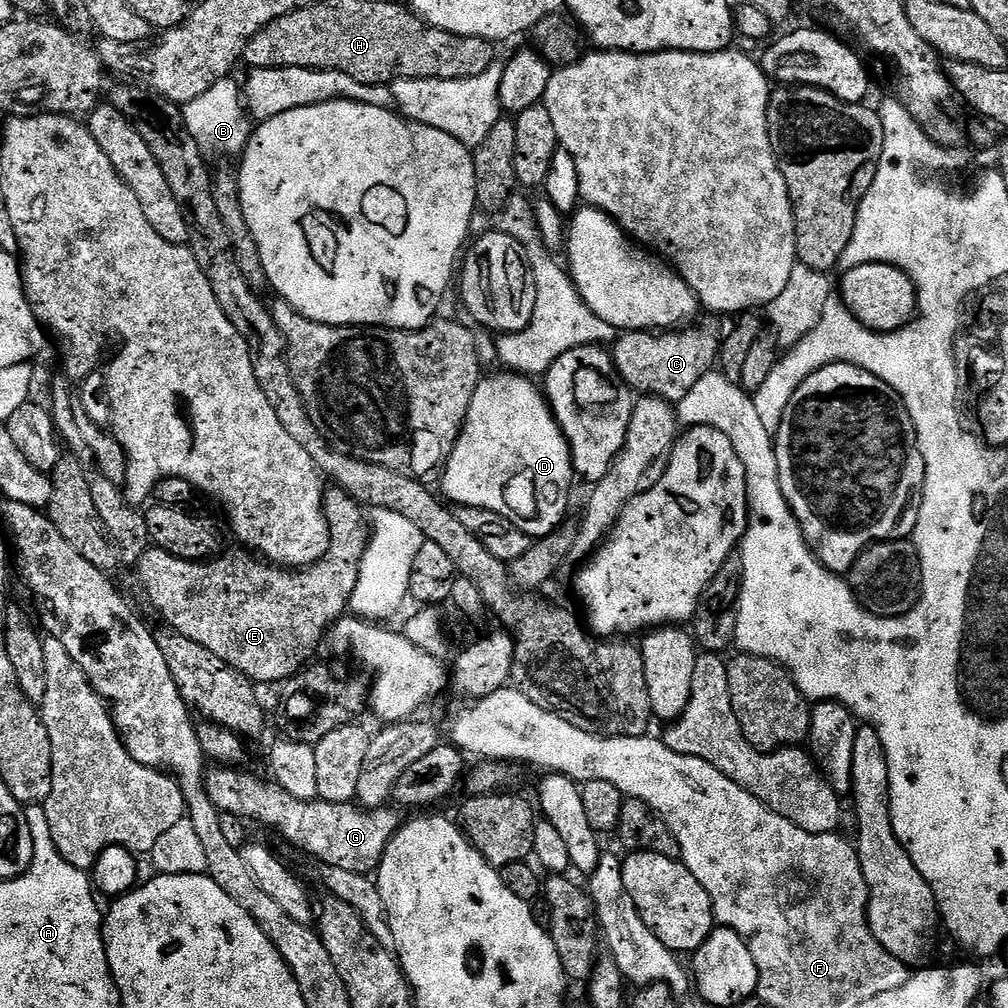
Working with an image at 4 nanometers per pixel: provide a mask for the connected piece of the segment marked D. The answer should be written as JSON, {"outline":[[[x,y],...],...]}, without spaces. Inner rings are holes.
{"outline":[[[508,370],[501,371],[501,373],[501,376],[485,375],[481,379],[480,385],[474,390],[472,401],[468,403],[468,413],[464,419],[464,426],[460,429],[460,436],[456,440],[456,445],[452,447],[452,453],[448,455],[447,461],[442,468],[442,473],[444,472],[444,492],[442,491],[442,496],[445,501],[451,502],[456,506],[485,508],[488,512],[498,514],[502,518],[509,520],[514,526],[518,526],[518,530],[522,530],[530,538],[549,536],[551,532],[561,527],[566,520],[564,511],[568,508],[568,483],[574,480],[572,455],[568,449],[564,432],[561,431],[555,417],[552,415],[543,391],[537,385],[535,388],[532,385],[535,383],[523,374],[513,374]]]}

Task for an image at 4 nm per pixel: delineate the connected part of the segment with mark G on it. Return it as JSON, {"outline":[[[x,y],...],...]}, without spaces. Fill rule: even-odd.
{"outline":[[[216,766],[213,769],[204,777],[204,789],[220,813],[234,814],[245,821],[253,820],[256,824],[276,828],[282,839],[289,840],[294,847],[301,848],[306,855],[321,860],[319,863],[329,868],[365,874],[379,869],[384,848],[402,824],[401,813],[391,812],[388,806],[365,810],[352,802],[335,804],[319,798],[299,800],[271,779],[239,776],[236,773],[239,771],[230,766]]]}

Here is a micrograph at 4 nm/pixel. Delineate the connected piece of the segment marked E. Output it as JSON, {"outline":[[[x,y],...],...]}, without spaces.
{"outline":[[[332,486],[325,491],[324,517],[332,530],[332,564],[321,562],[303,570],[285,570],[247,551],[225,551],[207,562],[180,560],[166,550],[151,546],[142,555],[138,565],[140,584],[153,610],[168,623],[165,625],[171,631],[190,638],[190,642],[198,642],[198,646],[206,646],[210,654],[222,658],[222,662],[248,677],[253,685],[276,684],[279,680],[284,682],[301,671],[304,651],[314,647],[320,635],[328,627],[329,631],[349,611],[366,543],[366,516],[360,512],[363,512],[361,505],[342,489]]]}

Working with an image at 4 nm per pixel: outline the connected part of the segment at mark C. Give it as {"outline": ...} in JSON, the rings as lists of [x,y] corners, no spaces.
{"outline":[[[704,324],[701,328],[696,327],[664,330],[659,334],[623,333],[610,348],[615,375],[636,394],[658,396],[661,400],[669,402],[677,402],[685,398],[700,378],[713,371],[722,343],[721,333],[716,333],[714,325]]]}

